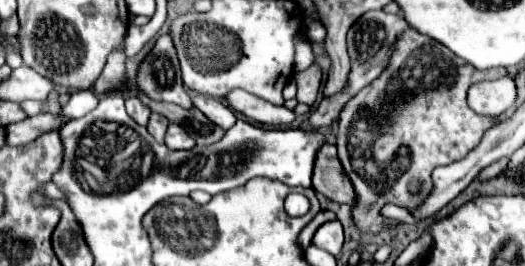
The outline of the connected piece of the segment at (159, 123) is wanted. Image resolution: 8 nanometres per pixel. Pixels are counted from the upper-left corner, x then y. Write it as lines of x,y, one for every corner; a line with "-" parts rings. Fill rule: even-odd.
151,114
151,120
149,120
149,126
147,126
147,130
149,130
149,134
157,140
157,142
161,142
163,144
163,138
165,138
165,132
167,132
167,126
169,126
169,120
167,118
163,118
161,114

